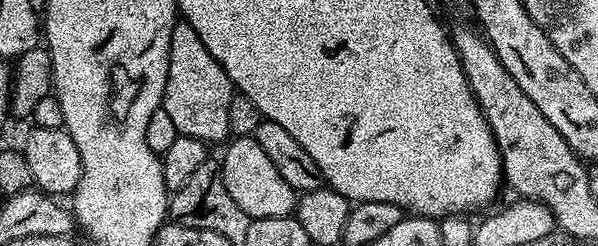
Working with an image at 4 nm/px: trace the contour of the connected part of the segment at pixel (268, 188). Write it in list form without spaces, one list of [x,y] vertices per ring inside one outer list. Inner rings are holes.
[[[241,135],[233,138],[224,149],[224,159],[219,160],[222,181],[226,181],[226,189],[230,197],[234,197],[234,202],[240,206],[242,213],[246,213],[253,220],[282,217],[295,212],[298,192],[286,185],[278,168],[271,163],[270,157],[266,157],[262,145],[258,145],[253,136]]]

